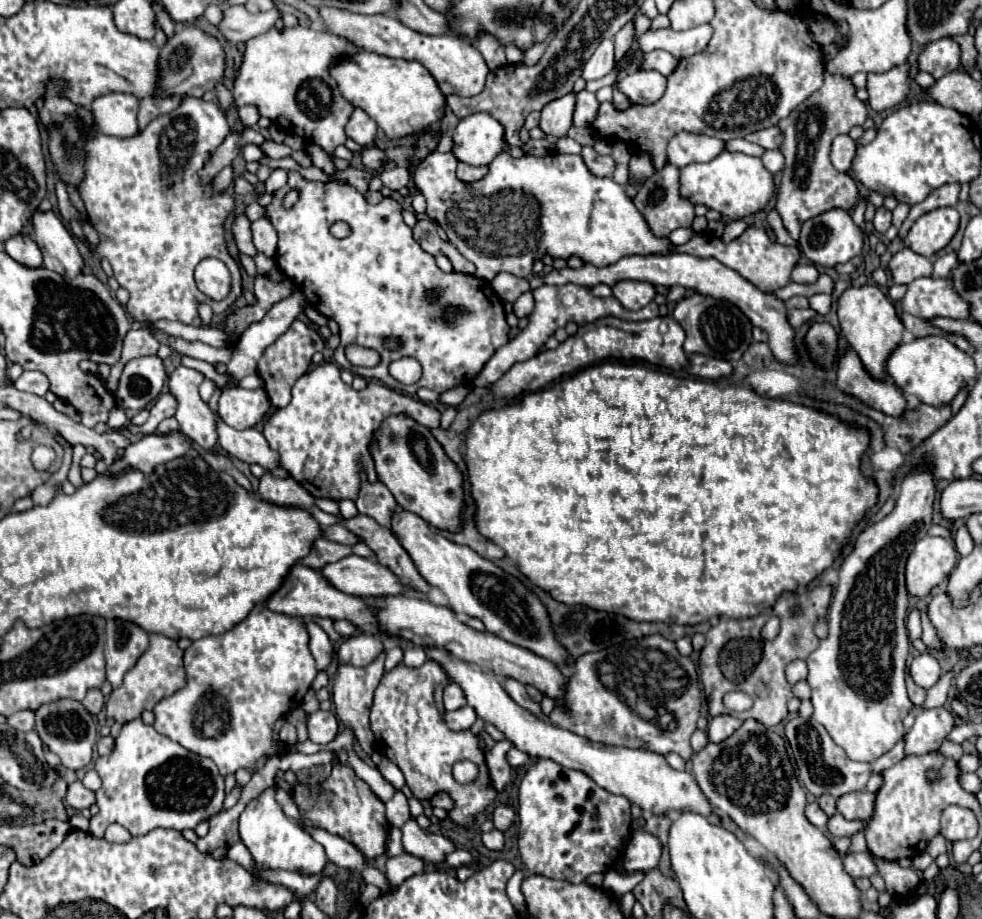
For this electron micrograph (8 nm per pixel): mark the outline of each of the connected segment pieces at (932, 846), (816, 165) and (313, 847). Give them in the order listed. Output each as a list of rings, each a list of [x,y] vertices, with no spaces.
[[[943,835],[933,837],[933,839],[929,841],[929,845],[927,845],[927,853],[929,853],[931,857],[937,857],[937,855],[941,855],[941,853],[945,853],[945,851],[947,851],[947,839],[945,839]]]
[[[825,73],[825,83],[805,103],[801,103],[789,117],[781,119],[779,131],[783,135],[779,151],[785,157],[785,169],[781,185],[777,189],[777,211],[783,225],[797,239],[801,225],[829,209],[851,211],[859,201],[859,189],[849,173],[839,173],[829,159],[831,143],[837,135],[849,133],[851,127],[863,125],[867,119],[867,107],[855,97],[855,87],[849,79]]]
[[[267,789],[259,799],[247,805],[247,809],[241,813],[239,833],[241,841],[251,851],[259,869],[287,869],[299,871],[303,875],[315,875],[321,873],[327,863],[325,849],[303,827],[299,827],[297,821],[289,819],[281,811],[281,807],[275,801],[273,789]]]

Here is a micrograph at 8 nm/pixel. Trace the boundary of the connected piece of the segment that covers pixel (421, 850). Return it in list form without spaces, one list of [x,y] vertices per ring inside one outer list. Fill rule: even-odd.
[[[409,819],[407,823],[403,823],[401,833],[403,833],[405,851],[427,863],[443,861],[445,855],[455,849],[455,845],[447,837],[423,831],[415,819]]]

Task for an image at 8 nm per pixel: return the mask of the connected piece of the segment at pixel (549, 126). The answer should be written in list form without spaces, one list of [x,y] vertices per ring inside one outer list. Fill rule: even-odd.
[[[571,91],[569,95],[563,95],[555,99],[553,103],[547,103],[541,111],[541,129],[547,135],[555,137],[565,137],[567,129],[571,127],[571,117],[575,109],[575,93]]]

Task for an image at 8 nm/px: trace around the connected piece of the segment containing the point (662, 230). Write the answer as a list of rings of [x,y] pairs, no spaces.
[[[669,163],[639,187],[637,195],[633,197],[633,203],[639,209],[639,213],[645,217],[653,235],[669,235],[677,227],[691,227],[695,217],[693,203],[689,203],[679,195],[679,169]]]

